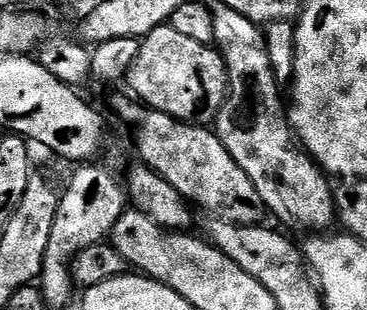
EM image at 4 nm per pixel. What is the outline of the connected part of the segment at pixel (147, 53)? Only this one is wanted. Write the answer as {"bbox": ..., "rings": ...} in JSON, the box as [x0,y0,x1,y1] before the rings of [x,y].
{"bbox":[128,25,229,125],"rings":[[[168,25],[157,27],[141,40],[139,53],[129,66],[128,83],[134,92],[129,91],[146,108],[198,125],[212,124],[229,94],[227,69],[216,46],[191,41]]]}

